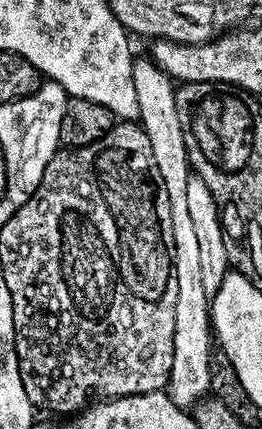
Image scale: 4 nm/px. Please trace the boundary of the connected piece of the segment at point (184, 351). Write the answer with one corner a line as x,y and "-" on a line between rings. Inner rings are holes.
149,57
134,58
133,80
135,81
135,98
139,100
137,119
139,126
147,133
147,141
151,141
151,153
155,153
155,165
159,168
159,177
163,177
163,185
167,185
167,197
171,201
171,237
173,238
173,272
177,282
177,296
175,297
175,345
173,346
173,360
167,394
171,402
182,409
189,409
200,403
210,394
209,382
213,375
209,372
209,339
211,343
211,297
203,289
201,280
201,260
199,245
191,216
187,213
187,181
191,174
187,149
183,141
183,129
179,125
179,113
175,109
174,80
169,74

